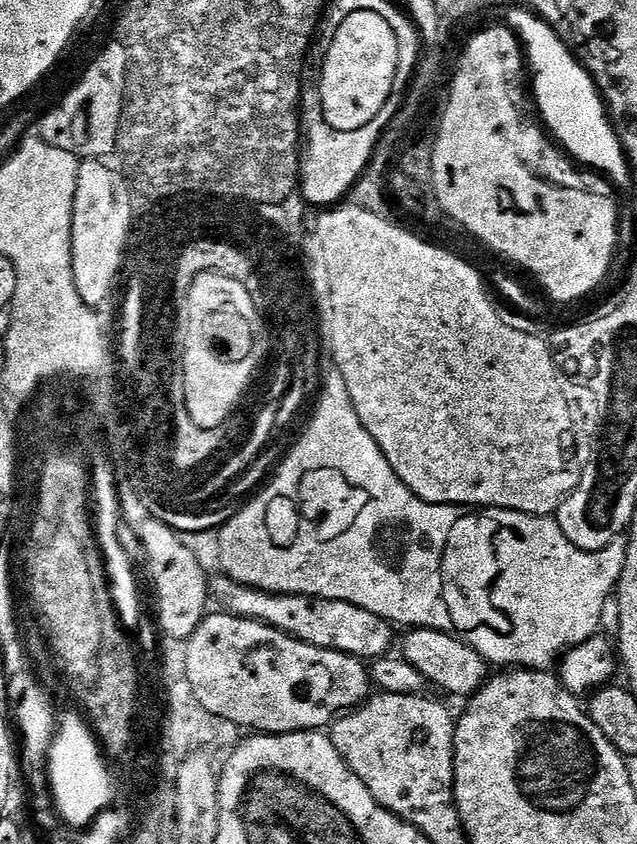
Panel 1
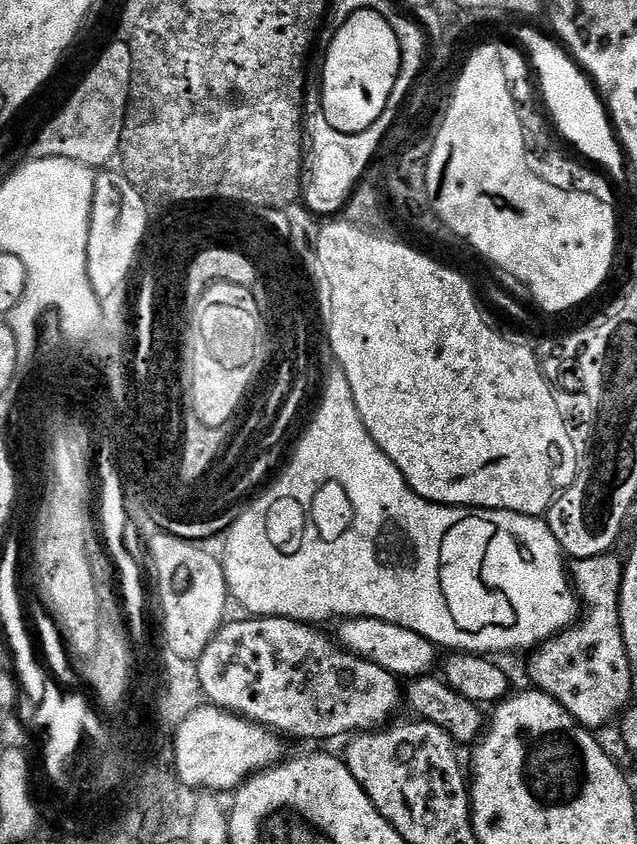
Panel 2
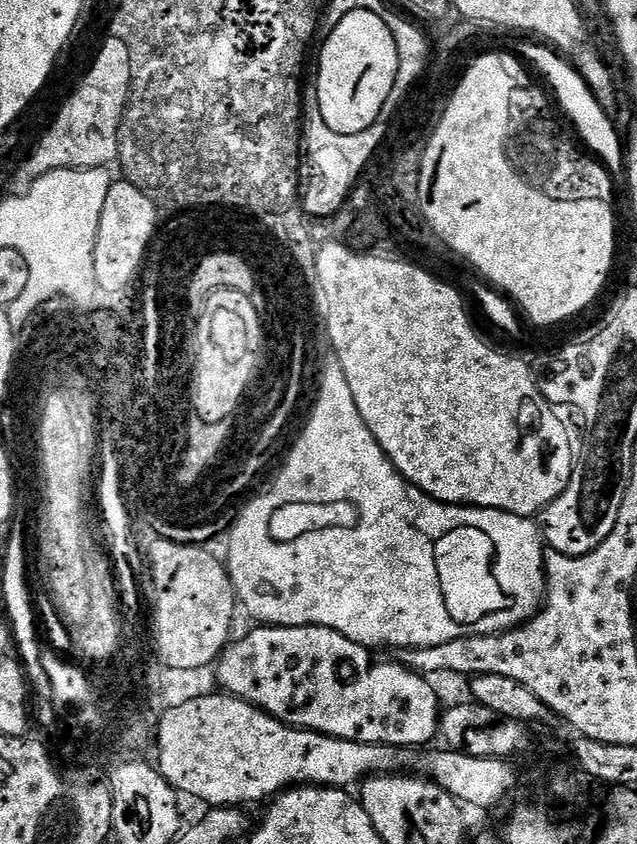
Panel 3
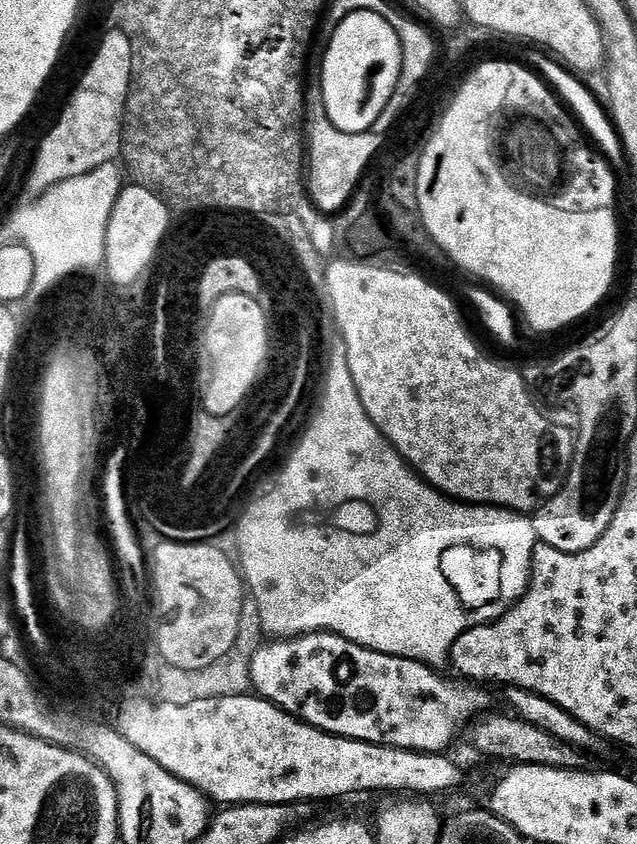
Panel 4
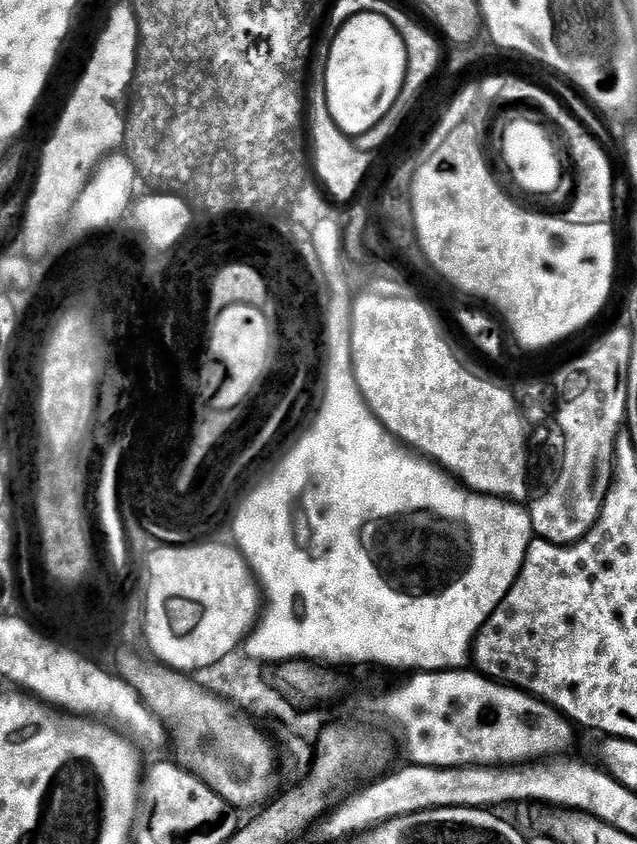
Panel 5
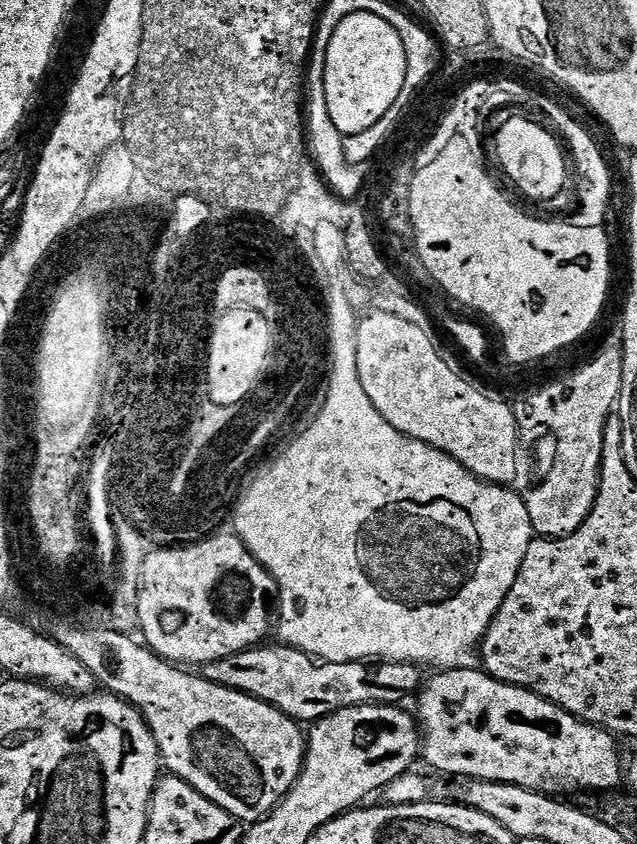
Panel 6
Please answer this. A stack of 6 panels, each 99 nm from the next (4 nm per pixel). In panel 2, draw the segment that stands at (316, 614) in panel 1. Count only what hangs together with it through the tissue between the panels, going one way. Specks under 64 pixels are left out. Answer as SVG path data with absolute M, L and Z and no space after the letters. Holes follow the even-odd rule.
M354 618L341 621L337 641L353 656L369 660L380 668L385 668L397 678L427 676L436 664L437 645L430 643L422 634L390 622L374 618Z

